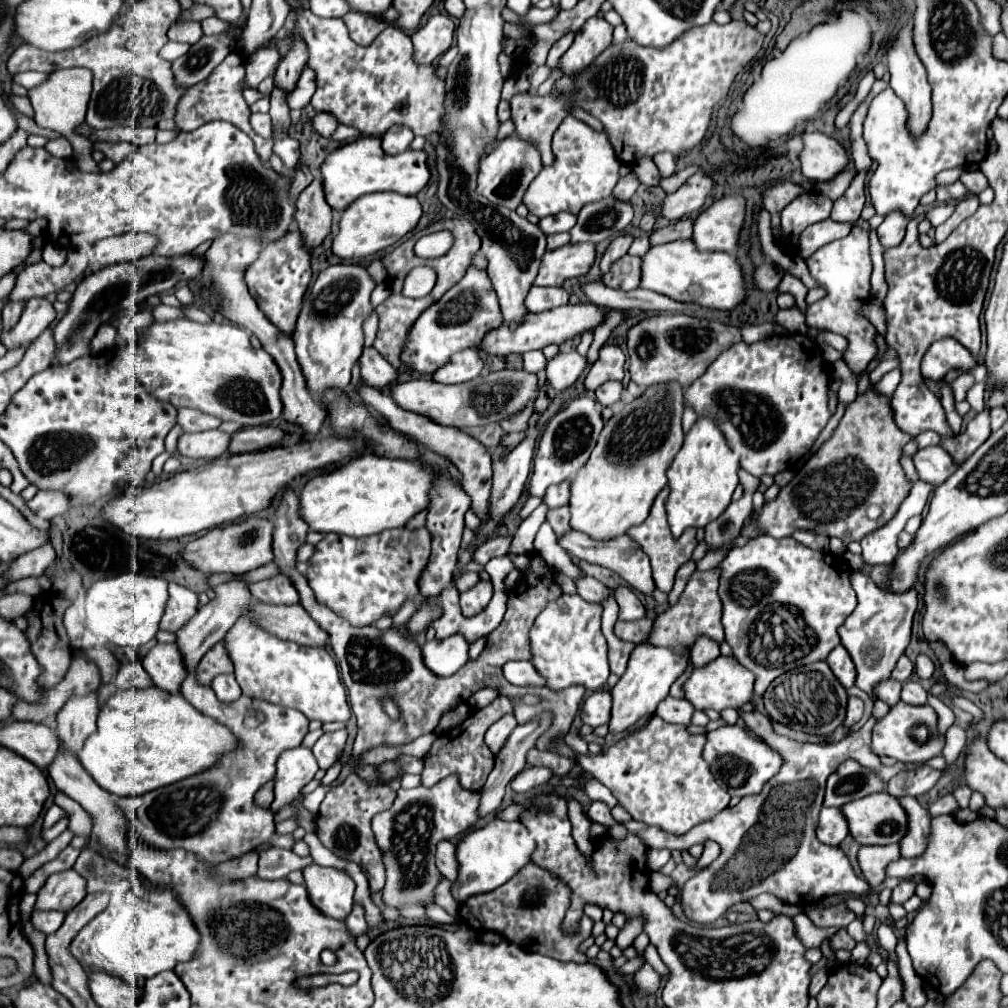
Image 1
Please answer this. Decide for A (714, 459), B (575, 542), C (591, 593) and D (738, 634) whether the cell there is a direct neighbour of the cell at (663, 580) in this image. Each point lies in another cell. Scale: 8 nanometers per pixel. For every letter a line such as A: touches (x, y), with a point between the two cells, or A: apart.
A: touches (667, 521)
B: touches (646, 557)
C: apart
D: apart

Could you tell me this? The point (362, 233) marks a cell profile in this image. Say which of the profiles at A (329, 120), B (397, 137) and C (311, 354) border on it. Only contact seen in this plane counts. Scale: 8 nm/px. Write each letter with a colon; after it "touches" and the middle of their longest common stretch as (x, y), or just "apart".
A: apart
B: apart
C: touches (352, 260)

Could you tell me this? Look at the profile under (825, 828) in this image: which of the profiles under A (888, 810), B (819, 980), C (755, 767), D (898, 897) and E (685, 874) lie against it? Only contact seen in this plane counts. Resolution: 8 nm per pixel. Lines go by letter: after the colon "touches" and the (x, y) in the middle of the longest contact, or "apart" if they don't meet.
A: touches (846, 820)
B: apart
C: apart
D: apart
E: apart

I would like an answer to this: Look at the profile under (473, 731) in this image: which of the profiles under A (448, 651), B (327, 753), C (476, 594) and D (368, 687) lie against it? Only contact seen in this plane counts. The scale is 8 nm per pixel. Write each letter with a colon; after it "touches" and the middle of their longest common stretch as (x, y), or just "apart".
A: apart
B: apart
C: apart
D: touches (509, 698)

